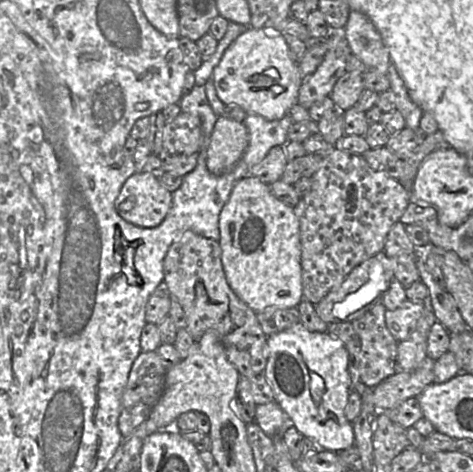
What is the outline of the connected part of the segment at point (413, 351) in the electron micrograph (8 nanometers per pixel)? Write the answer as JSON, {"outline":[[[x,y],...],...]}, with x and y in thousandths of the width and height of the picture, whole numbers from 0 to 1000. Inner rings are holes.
{"outline":[[[907,625],[892,640],[894,661],[869,708],[841,725],[839,786],[869,786],[903,756],[903,720],[915,686],[924,680]]]}

